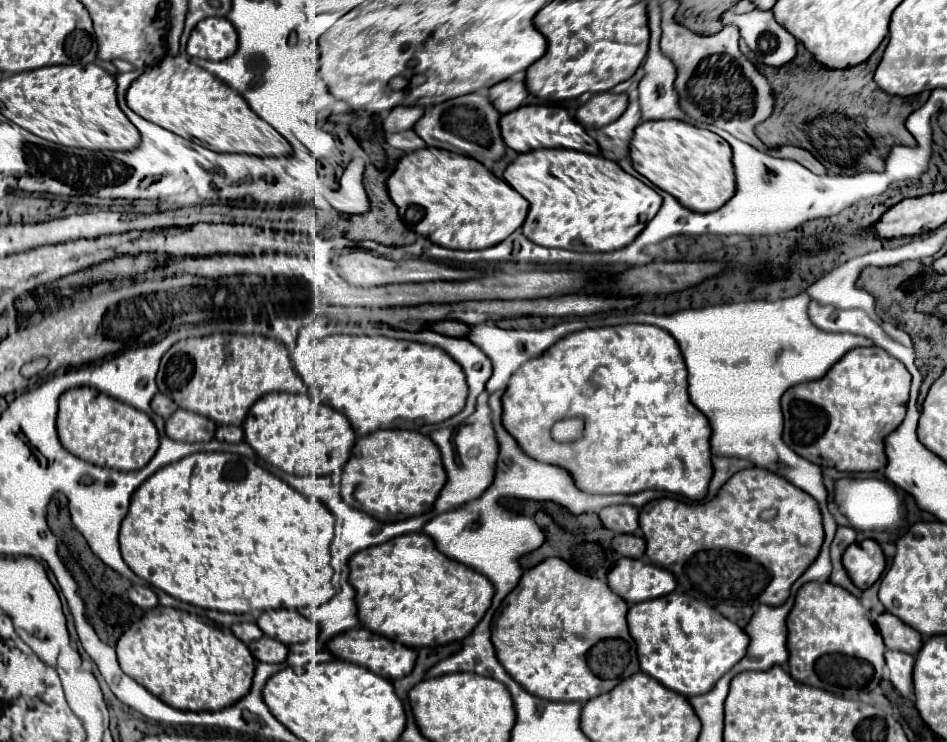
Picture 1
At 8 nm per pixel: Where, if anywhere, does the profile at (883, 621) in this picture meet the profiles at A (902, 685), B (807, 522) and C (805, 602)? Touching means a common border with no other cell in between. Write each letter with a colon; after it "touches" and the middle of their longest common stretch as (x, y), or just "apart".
A: touches (902, 650)
B: apart
C: touches (880, 634)

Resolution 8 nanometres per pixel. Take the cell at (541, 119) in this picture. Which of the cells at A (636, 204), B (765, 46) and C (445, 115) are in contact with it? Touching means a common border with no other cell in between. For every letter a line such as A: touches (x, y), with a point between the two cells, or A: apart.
A: touches (561, 147)
B: apart
C: touches (500, 132)

